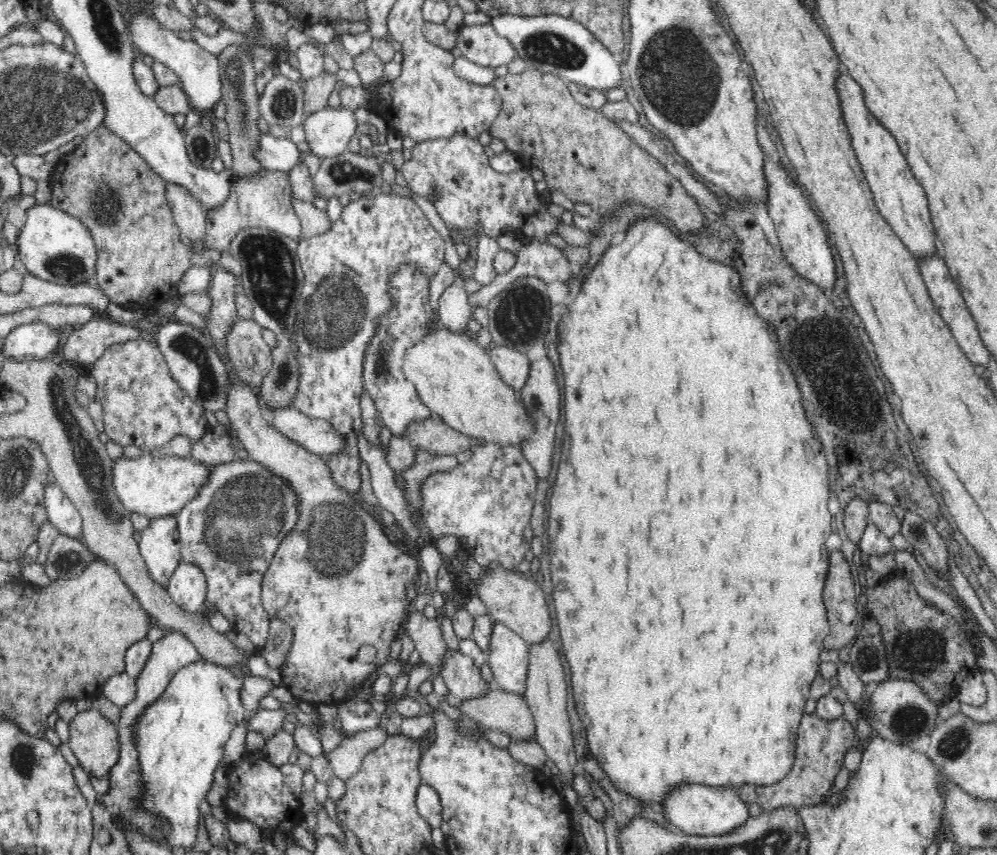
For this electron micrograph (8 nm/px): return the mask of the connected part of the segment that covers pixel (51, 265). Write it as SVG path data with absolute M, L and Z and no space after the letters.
M36 203L27 210L27 218L16 241L17 266L38 279L56 284L75 285L95 278L98 252L91 233L76 219L49 203Z

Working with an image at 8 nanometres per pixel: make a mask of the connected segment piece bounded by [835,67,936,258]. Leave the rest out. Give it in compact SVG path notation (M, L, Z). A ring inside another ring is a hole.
M844 67L836 74L836 94L843 114L843 122L851 136L851 147L854 149L858 162L861 164L863 175L870 185L875 205L894 233L909 248L914 258L923 257L924 254L934 253L934 228L930 222L930 212L926 204L926 196L918 180L912 176L912 170L906 164L904 154L898 148L894 136L884 130L884 126L872 116L872 112L864 104L862 88L844 74ZM842 72L842 74L840 74Z

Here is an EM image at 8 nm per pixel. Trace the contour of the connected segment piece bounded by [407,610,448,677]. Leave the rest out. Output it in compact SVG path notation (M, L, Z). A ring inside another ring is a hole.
M413 610L408 615L407 634L412 638L414 648L419 652L420 662L432 665L432 676L438 676L440 657L448 649L442 638L440 621Z

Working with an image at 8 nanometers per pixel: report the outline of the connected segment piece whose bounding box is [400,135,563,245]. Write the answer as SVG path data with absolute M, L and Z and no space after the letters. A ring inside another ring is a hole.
M456 135L450 139L427 140L417 142L411 152L412 158L404 162L400 168L407 186L412 193L432 200L432 204L436 206L436 210L446 227L458 229L458 231L468 234L479 233L496 241L499 236L514 236L521 240L522 245L526 242L550 244L550 240L554 236L560 236L563 221L550 215L550 203L536 191L535 181L530 173L522 168L510 174L496 172L490 166L489 157L484 153L483 145L478 139L471 140L466 136ZM434 192L438 196L436 200L430 198L430 194L434 194Z

